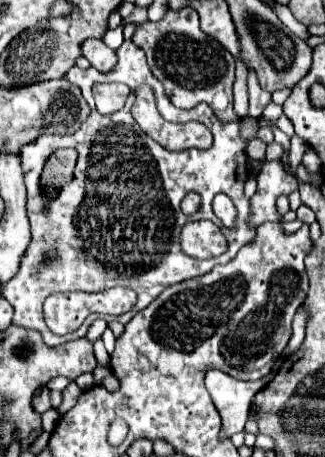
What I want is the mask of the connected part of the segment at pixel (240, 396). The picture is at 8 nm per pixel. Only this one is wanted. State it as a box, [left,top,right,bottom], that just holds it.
[205,370,275,438]

